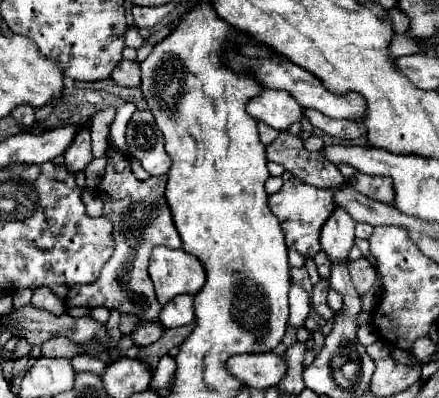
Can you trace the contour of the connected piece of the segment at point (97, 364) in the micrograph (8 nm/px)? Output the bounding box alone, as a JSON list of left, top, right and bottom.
[70,354,109,376]

